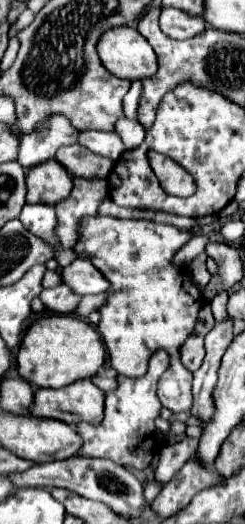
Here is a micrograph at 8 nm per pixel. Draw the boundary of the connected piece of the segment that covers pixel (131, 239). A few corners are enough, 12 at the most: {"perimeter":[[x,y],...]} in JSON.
{"perimeter":[[79,220],[73,252],[111,284],[97,330],[119,376],[165,350],[157,396],[193,404],[179,360],[201,308],[171,260],[191,230]]}

